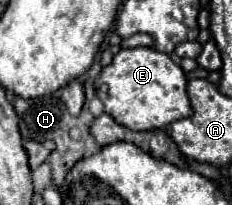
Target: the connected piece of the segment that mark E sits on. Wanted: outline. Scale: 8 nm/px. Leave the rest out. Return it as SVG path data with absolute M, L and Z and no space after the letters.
M146 46L120 50L112 62L102 68L96 80L96 96L102 100L104 112L130 130L166 128L174 120L192 114L184 70L168 54Z

